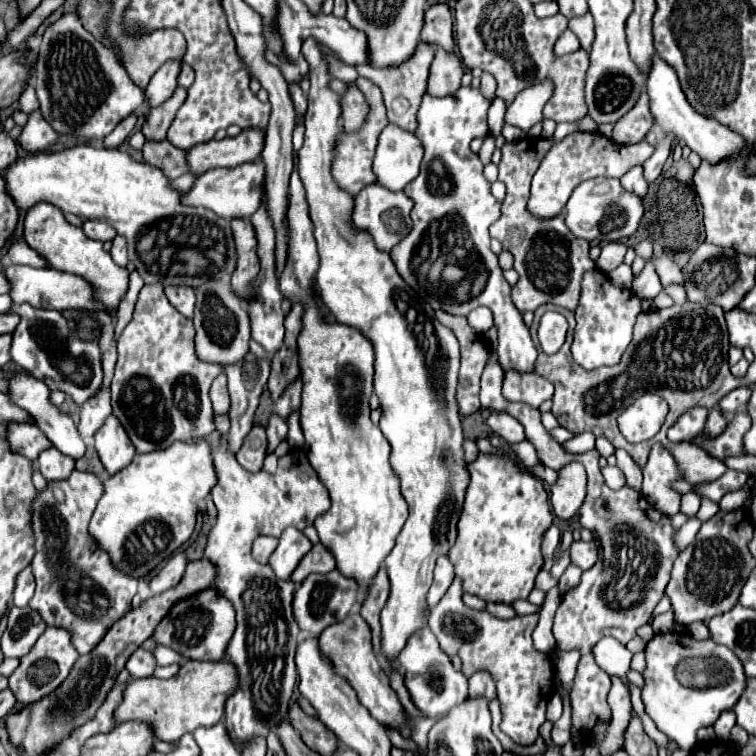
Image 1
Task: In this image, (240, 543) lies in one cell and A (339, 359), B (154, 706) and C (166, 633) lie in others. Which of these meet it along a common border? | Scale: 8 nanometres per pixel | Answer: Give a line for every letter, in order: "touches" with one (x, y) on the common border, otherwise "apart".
A: touches (322, 484)
B: touches (237, 686)
C: touches (235, 616)

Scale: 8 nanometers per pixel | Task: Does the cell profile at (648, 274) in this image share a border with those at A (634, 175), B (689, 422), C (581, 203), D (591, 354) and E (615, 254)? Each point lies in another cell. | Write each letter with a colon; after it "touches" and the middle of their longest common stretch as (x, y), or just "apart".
A: apart
B: apart
C: apart
D: touches (636, 294)
E: apart

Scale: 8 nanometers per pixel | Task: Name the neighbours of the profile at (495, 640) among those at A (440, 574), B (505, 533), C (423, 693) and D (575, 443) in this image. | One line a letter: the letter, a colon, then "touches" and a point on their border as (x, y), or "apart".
A: touches (442, 595)
B: touches (462, 582)
C: touches (438, 641)
D: apart

